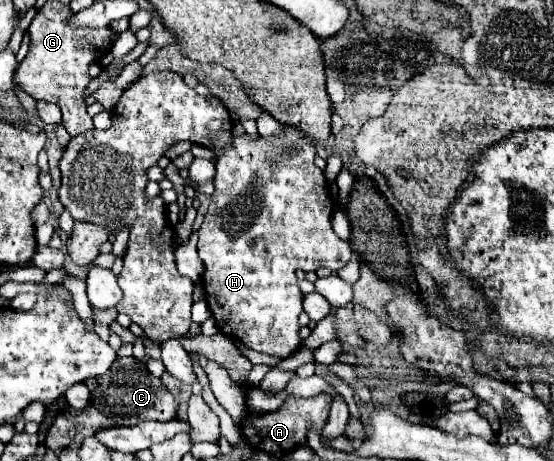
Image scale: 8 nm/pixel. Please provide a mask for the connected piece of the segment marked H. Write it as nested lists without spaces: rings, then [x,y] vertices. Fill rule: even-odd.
[[[282,126],[280,134],[274,134],[274,136],[268,136],[268,138],[264,138],[264,136],[252,138],[250,134],[234,136],[232,144],[222,148],[222,152],[214,160],[214,164],[216,164],[216,176],[214,176],[216,190],[212,194],[212,204],[210,204],[208,212],[204,214],[204,222],[202,222],[200,230],[198,230],[198,256],[204,262],[202,286],[204,286],[206,300],[210,304],[210,312],[212,312],[218,328],[226,336],[244,342],[246,346],[250,346],[256,352],[264,352],[264,354],[280,356],[280,358],[286,358],[286,356],[294,354],[300,348],[298,316],[302,314],[302,292],[296,286],[296,270],[314,270],[316,272],[320,266],[326,266],[332,272],[336,272],[350,260],[350,254],[352,254],[350,244],[340,240],[334,234],[334,230],[332,230],[330,218],[334,214],[334,198],[330,194],[330,186],[328,186],[328,180],[324,176],[324,170],[314,164],[314,158],[316,158],[316,144],[314,144],[314,140],[310,136],[306,136],[302,130],[294,128],[294,126]]]

